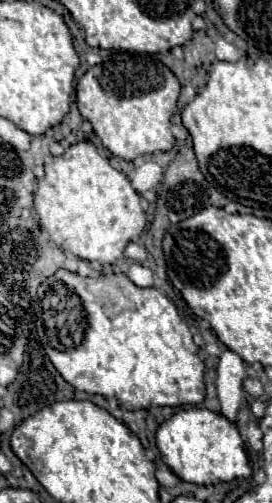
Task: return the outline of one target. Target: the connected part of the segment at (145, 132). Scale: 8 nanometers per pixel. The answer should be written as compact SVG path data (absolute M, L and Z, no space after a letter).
M113 52L107 60L93 66L77 82L77 108L81 116L91 122L95 136L101 138L103 146L109 148L113 156L123 160L135 160L141 154L167 152L173 148L175 138L171 134L169 118L175 112L179 98L179 82L173 72L155 56L149 54L131 54L131 52Z

